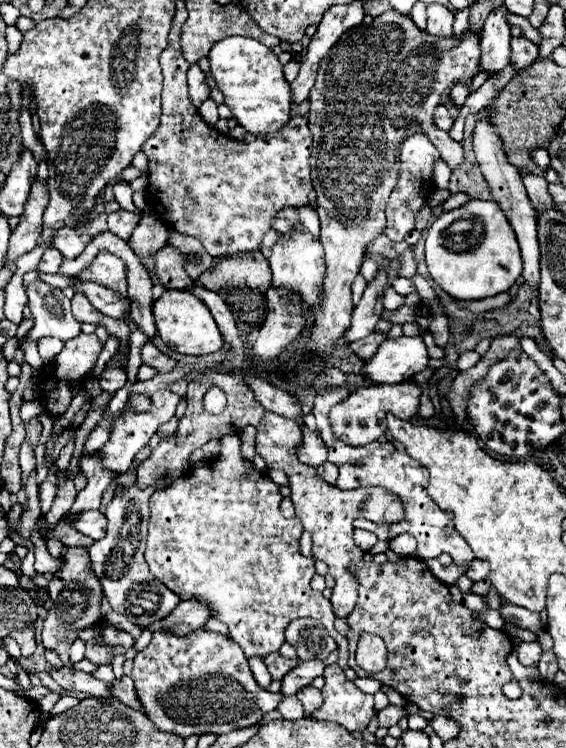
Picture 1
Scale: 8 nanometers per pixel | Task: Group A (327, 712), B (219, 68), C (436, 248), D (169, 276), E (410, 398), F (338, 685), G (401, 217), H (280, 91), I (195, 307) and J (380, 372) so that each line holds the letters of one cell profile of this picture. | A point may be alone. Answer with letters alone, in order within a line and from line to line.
A F
B H
C
D
E
G
I
J

